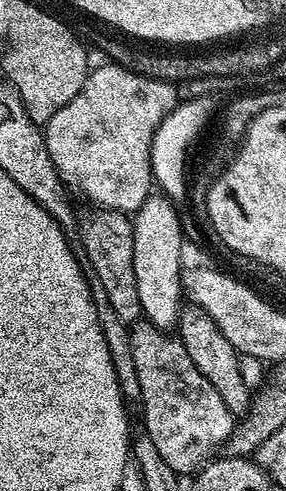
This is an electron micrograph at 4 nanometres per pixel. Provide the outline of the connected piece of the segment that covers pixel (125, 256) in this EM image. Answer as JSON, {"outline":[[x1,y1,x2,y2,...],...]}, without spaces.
{"outline":[[94,209,82,223,82,247,86,250,85,262,89,270,98,274,98,283,106,294,106,303,114,315,125,325,139,322,142,315,140,293,136,293,136,273,132,265,134,252,134,225,123,212,111,209]]}

